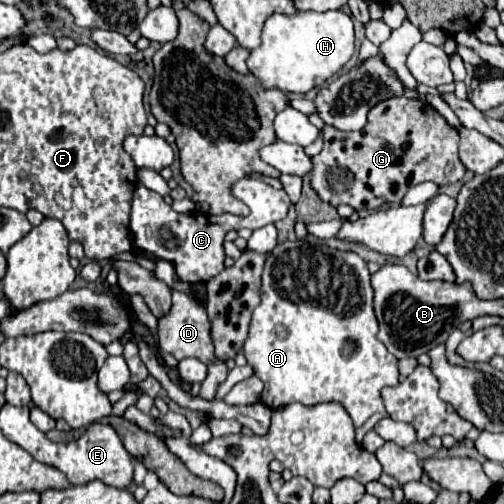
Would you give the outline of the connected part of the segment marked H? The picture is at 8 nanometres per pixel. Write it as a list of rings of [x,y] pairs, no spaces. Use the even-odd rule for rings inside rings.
[[[343,10],[295,12],[293,16],[273,14],[263,26],[263,42],[247,60],[247,66],[263,86],[279,88],[287,94],[305,94],[337,74],[355,52],[353,20]]]

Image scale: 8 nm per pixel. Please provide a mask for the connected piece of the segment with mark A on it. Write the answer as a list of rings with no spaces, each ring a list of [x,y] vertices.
[[[307,240],[281,242],[275,246],[265,262],[261,304],[253,312],[249,338],[245,342],[247,362],[253,366],[255,376],[265,382],[261,394],[263,404],[275,410],[291,402],[305,406],[337,402],[347,410],[355,426],[363,426],[375,412],[385,412],[381,390],[395,386],[399,372],[397,358],[377,340],[379,324],[373,312],[371,292],[367,262],[355,252],[333,250],[327,244],[321,244],[319,252],[319,248]]]

